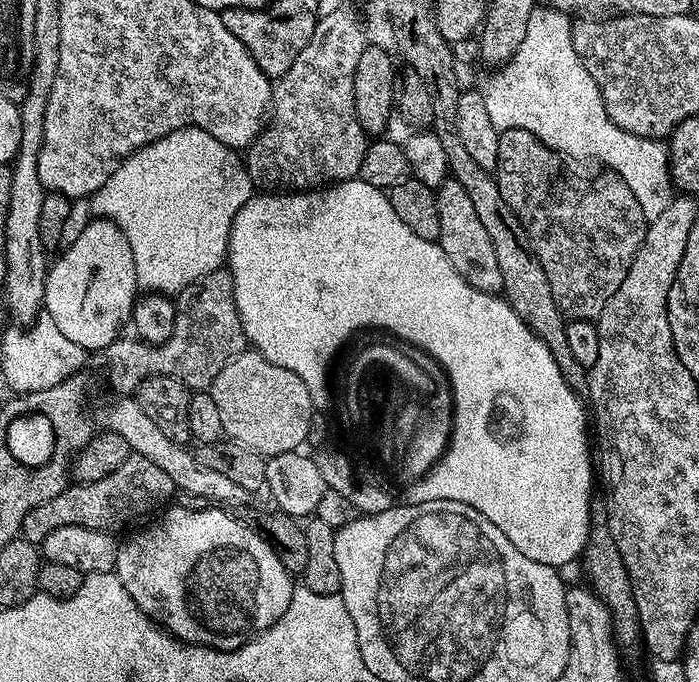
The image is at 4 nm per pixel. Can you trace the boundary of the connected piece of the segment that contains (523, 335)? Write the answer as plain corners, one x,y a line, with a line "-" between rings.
362,179
343,180
340,184
325,186
319,190
306,192
289,191
287,194
253,194
238,210
232,223
230,238
228,239
228,254
226,257
226,271
232,276
234,286
234,302
242,322
242,330
246,334
249,345
259,352
274,366
283,366
293,374
298,374
302,382
310,382
324,370
328,364
328,356
332,356
332,348
352,332
352,327
358,323
384,323
387,329
404,332
404,336
412,336
424,348
432,348
444,364
448,364
448,372
452,372
452,380
456,383
456,444
452,444
452,452
448,452
448,460
440,466
427,482
420,487
420,500
434,502
435,500
453,500
462,502
466,506
474,506
478,514
490,518
526,558
534,558
534,562
542,562
546,566
557,569
563,563
580,560
584,554
584,547
588,535
592,533
592,464
588,461
588,432
590,436
590,416
586,411
583,399
568,385
558,362
554,362
554,354
518,318
518,314
509,306
503,295
483,292
471,288
463,278
450,266
450,258
441,250
439,243
426,238
418,238
398,214
394,214
394,206
390,206
387,195
381,189
370,186

